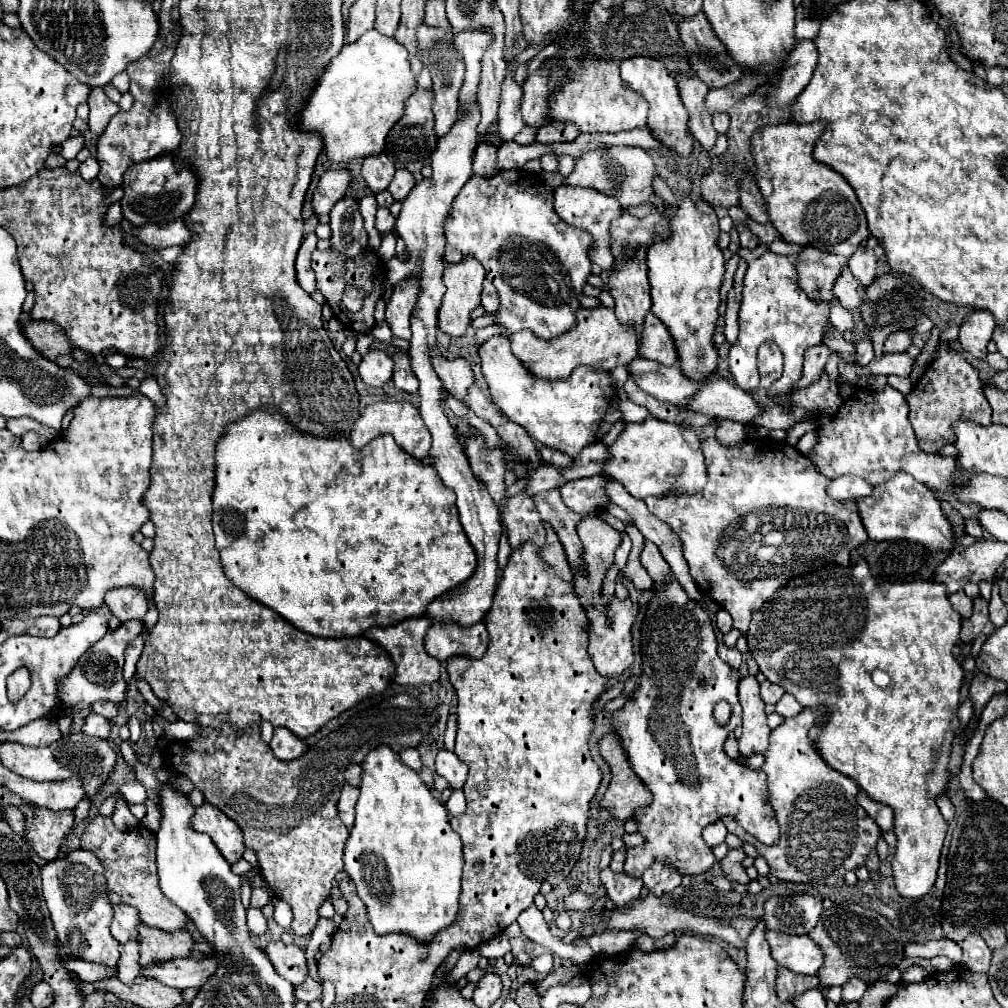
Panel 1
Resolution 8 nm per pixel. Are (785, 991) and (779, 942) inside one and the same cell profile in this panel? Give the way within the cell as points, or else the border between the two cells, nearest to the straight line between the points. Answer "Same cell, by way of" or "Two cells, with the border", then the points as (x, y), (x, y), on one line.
Two cells, with the border (780, 966), (790, 969), (791, 971), (793, 971), (793, 973), (817, 976)

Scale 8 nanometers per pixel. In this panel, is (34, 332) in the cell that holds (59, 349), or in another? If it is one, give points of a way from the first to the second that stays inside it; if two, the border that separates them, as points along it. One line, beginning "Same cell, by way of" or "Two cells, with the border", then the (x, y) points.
Same cell, by way of (46, 336)

